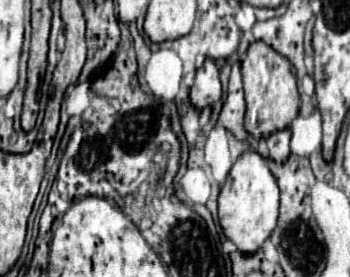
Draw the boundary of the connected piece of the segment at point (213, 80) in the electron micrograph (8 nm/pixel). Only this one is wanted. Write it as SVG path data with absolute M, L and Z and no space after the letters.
M205 60L203 66L197 70L189 98L197 110L203 110L205 106L213 106L221 98L219 70L213 60Z

